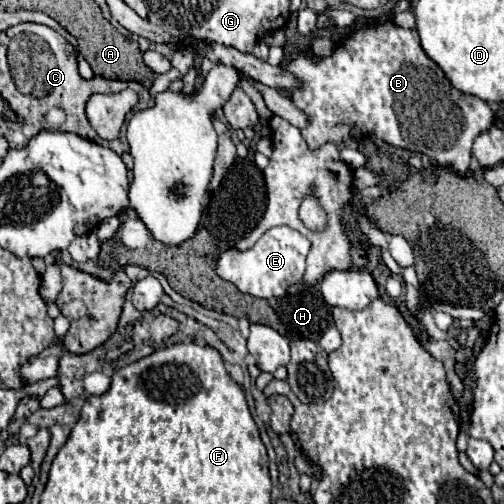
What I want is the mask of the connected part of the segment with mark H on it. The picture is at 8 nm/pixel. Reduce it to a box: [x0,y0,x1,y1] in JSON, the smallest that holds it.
[98,228,330,342]

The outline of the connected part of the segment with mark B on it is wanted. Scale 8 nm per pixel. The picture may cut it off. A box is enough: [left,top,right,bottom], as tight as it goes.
[286,22,494,174]

